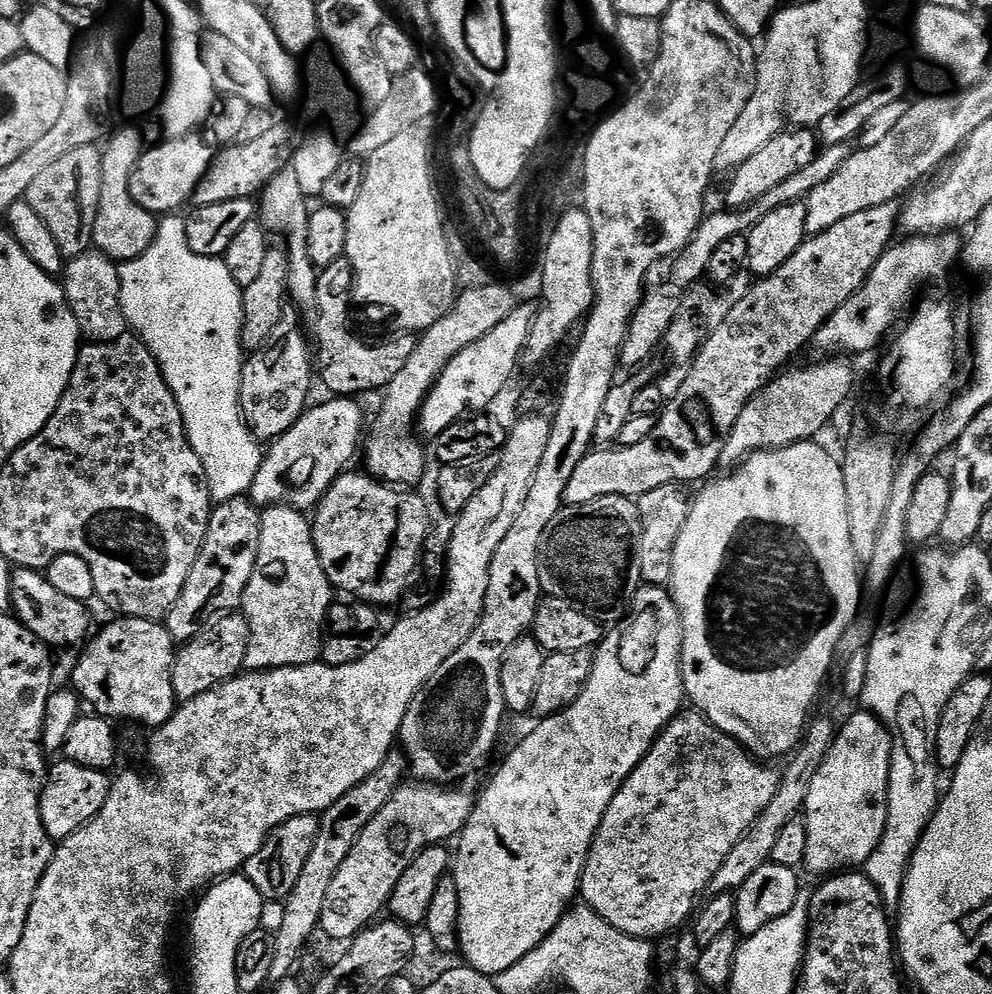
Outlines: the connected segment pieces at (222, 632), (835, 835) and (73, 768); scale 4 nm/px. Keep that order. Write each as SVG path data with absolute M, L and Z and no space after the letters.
M225 614L212 621L203 632L179 645L172 666L173 694L180 702L187 702L217 688L225 680L241 675L248 649L250 626L243 614Z
M867 710L859 711L854 713L844 725L842 723L839 725L834 742L826 754L826 760L819 767L818 774L814 774L814 782L810 782L810 794L806 794L802 813L806 822L806 858L803 867L817 872L820 878L867 865L870 854L874 854L886 830L892 736L878 717Z
M61 759L47 769L44 777L44 789L40 791L40 817L46 834L52 841L59 842L70 834L74 834L102 806L108 797L110 787L110 776L107 771L99 772L86 766L78 766L73 760Z

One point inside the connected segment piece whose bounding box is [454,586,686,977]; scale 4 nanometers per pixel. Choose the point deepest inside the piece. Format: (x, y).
(522, 851)

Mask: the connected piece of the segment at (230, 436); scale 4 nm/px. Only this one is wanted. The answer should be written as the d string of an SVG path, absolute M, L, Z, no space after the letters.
M176 214L165 215L161 219L164 221L161 224L159 221L155 225L151 244L139 256L136 256L132 260L125 260L119 265L120 301L122 302L124 317L128 319L128 328L143 340L146 347L150 350L150 354L154 354L154 358L164 375L164 381L168 383L170 390L174 394L174 398L178 402L178 410L184 419L190 446L194 450L194 454L198 454L198 458L202 458L202 470L206 470L206 482L208 483L210 494L216 504L221 504L239 496L247 497L251 493L252 483L262 466L265 454L265 449L262 447L261 441L252 435L249 428L245 426L240 414L240 375L244 369L244 360L242 359L242 355L240 356L240 352L242 353L240 327L244 321L244 315L242 314L244 294L240 284L234 282L234 274L230 274L230 270L225 266L223 259L194 254L194 250L188 248L186 234L184 233L184 220L178 217L179 215Z

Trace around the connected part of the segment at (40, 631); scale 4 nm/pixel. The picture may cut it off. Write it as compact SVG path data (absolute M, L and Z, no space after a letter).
M16 568L10 582L10 594L12 595L10 608L16 619L24 623L26 630L38 634L38 638L42 638L42 642L46 642L49 648L53 650L72 648L75 644L83 645L89 639L90 633L93 631L92 616L88 613L89 605L78 598L66 598L66 594L62 594L56 587L50 586L47 575L43 571L34 568Z

